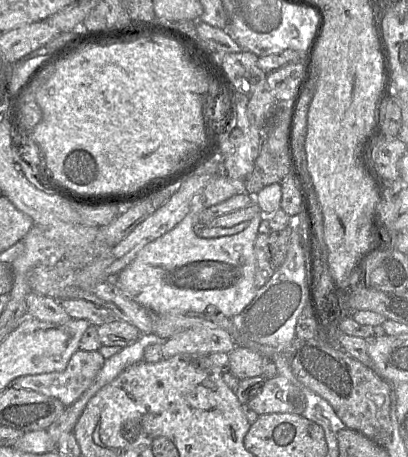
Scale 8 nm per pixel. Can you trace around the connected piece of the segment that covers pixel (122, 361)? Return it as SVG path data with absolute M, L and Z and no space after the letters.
M152 333L141 335L138 341L127 347L102 346L98 351L105 359L104 365L91 386L74 404L69 406L71 411L74 411L77 415L81 415L88 401L102 387L113 381L128 366L143 360L146 347L156 343L163 344L165 340Z

